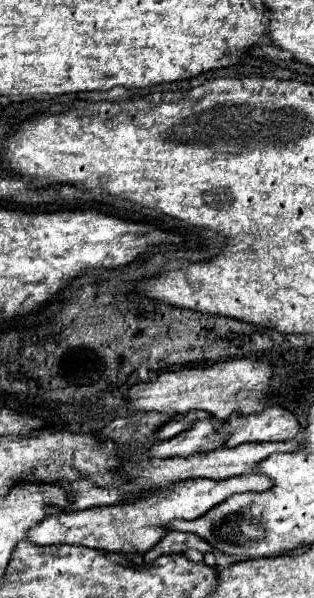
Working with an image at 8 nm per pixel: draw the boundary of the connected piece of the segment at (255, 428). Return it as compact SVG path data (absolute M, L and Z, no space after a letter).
M267 406L265 410L249 416L232 414L221 426L221 434L225 434L225 446L229 448L245 442L287 442L293 440L297 432L297 418L281 406Z

